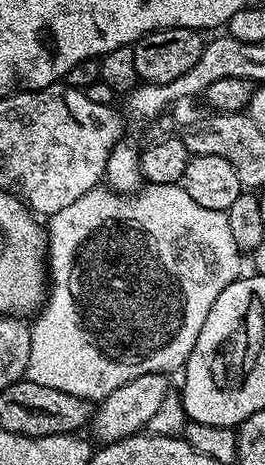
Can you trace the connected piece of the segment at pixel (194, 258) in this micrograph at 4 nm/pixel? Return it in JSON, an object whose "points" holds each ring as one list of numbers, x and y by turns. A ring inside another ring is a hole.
{"points":[[151,183,143,186,137,193,119,193,102,185,92,188,88,193,84,193,84,197,80,197,80,201,72,201,68,209,60,209,60,213,51,215,48,219,48,271,58,271,58,303,66,303,70,295,78,299,78,223,82,223,82,239,86,239,90,231,98,231,98,235,102,235,102,243,110,243,114,251,118,251,118,235,122,235,122,255,114,255,114,259,106,255,106,263,102,263,102,287,98,287,98,257,86,259,86,303,89,304,86,318,90,325,102,331,102,335,98,335,102,343,74,343,74,331,66,331,66,327,58,327,58,319,54,319,54,307,44,307,37,312,38,320,33,320,30,328,30,356,24,378,36,385,48,385,48,389,60,389,64,393,72,393,72,397,101,401,107,399,116,389,120,389,120,385,132,381,132,377,140,377,144,373,181,372,192,353,192,345,196,345,196,337,200,337,200,329,208,317,208,309,212,309,212,301,216,301,216,297,220,297,220,293,224,293,224,289,228,289,228,285,232,285,241,272,238,270,242,267,243,256,235,238,232,237,227,212,204,209,204,205,196,205,196,201,192,201,192,197,188,197,185,189,177,183,168,185],[70,279,74,279,74,291,66,291,66,287,70,287]]}

